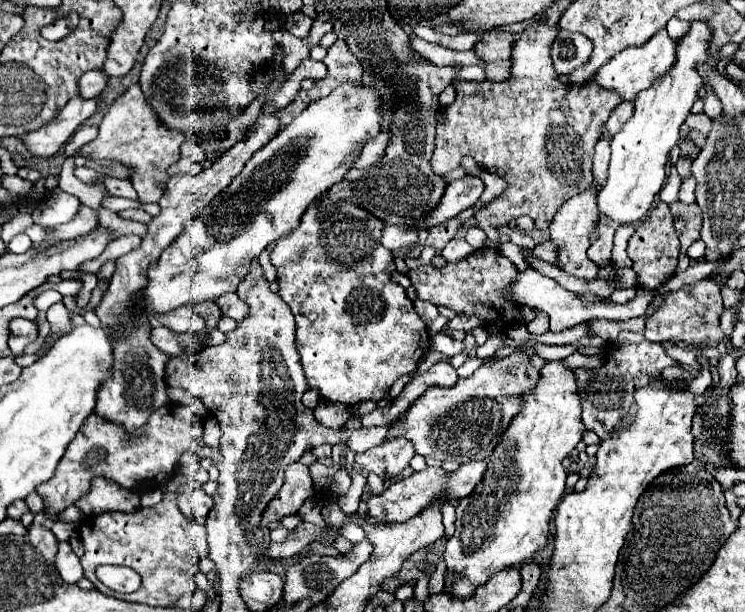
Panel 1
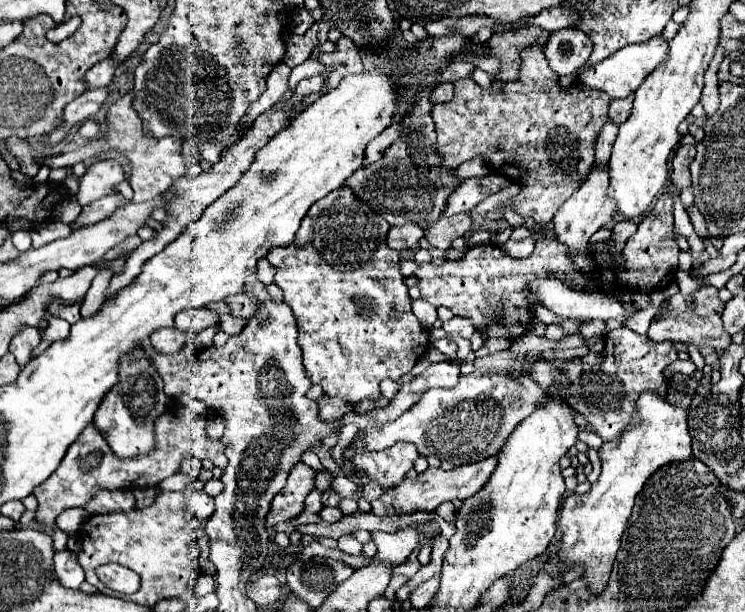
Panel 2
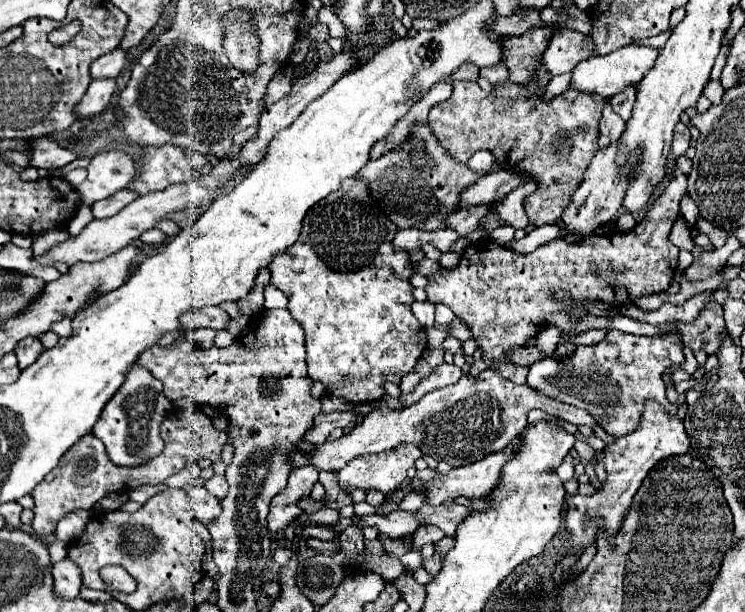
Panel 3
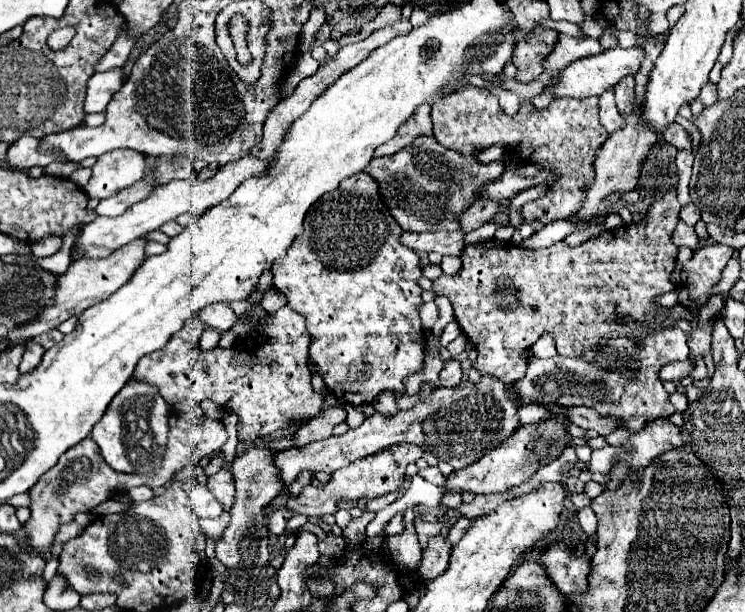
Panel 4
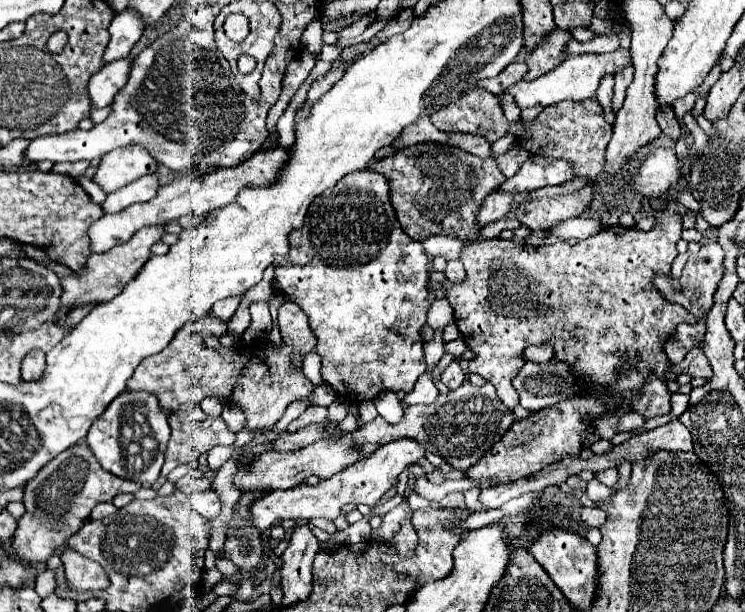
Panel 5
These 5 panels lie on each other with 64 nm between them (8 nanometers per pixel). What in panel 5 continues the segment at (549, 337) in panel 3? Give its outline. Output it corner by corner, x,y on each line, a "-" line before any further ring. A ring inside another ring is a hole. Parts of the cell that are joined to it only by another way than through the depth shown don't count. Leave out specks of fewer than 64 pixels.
544,342
538,346
528,346
524,350
524,358
532,360
532,362
546,362
546,360
552,360
552,356
554,356
554,352
552,352
550,342

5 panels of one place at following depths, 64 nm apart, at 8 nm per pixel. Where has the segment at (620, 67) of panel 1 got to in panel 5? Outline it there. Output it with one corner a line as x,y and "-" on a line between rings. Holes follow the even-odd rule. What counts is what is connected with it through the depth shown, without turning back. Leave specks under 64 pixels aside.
618,48
608,54
580,54
580,56
572,56
572,58
564,60
552,72
532,80
532,82
524,82
524,80
516,82
506,92
516,98
520,108
530,108
534,104
552,106
562,100
586,100
596,94
600,80
604,76
614,76
618,70
622,70
630,64
632,64
632,54
630,54
630,50
624,50
624,48

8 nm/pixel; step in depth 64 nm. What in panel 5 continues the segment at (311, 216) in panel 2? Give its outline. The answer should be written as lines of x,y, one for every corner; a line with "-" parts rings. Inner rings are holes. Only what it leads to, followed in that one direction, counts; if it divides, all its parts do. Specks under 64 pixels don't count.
352,172
348,176
344,176
344,180
340,180
340,184
336,184
336,188
330,188
328,192
322,192
308,208
308,216
304,220
304,226
296,232
292,232
290,236
290,252
288,256
278,256
276,264
274,264
274,272
276,272
276,280
282,288
282,292
286,296
290,296
290,300
294,304
298,304
304,314
308,316
310,328
316,336
316,348
314,352
322,358
322,378
326,384
330,384
338,396
348,398
352,402
364,402
364,400
374,400
380,392
392,390
392,392
410,392
414,388
414,382
418,380
418,376
426,370
426,362
424,362
424,352
422,352
422,336
420,330
426,324
426,310
430,306
430,302
426,300
428,288
428,256
424,254
424,248
418,240
412,240
408,234
404,234
404,230
400,228
394,208
390,204
390,196
388,196
388,180
384,176
380,176
378,172

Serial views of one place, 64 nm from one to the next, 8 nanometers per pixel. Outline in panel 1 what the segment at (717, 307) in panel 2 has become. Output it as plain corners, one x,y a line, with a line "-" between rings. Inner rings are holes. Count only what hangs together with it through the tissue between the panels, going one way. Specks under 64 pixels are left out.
698,280
690,286
684,286
676,292
664,296
664,302
652,312
646,322
644,336
652,342
666,342
678,338
686,344
704,344
704,346
718,346
718,342
726,342
726,336
720,330
720,314
724,312
720,286
712,280

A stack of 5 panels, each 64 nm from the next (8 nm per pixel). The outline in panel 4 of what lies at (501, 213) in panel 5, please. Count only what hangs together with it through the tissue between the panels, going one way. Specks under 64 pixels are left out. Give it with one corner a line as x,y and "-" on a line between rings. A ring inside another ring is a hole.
476,200
472,204
472,208
468,208
468,212
464,212
460,216
460,228
462,232
472,232
478,226
486,224
496,212
502,210
502,204
498,200

